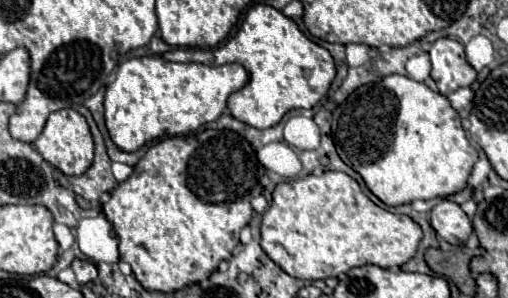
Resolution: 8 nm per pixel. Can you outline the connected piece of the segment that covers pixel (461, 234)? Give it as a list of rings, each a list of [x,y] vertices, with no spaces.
[[[441,199],[431,209],[429,221],[431,221],[431,227],[437,231],[437,235],[449,241],[451,245],[465,243],[473,233],[469,217],[463,213],[463,209],[457,203],[449,199]]]

